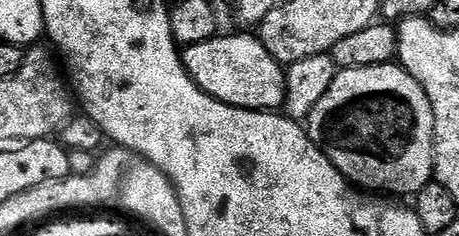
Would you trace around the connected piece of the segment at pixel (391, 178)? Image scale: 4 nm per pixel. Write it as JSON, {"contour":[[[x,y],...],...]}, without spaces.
{"contour":[[[391,62],[380,66],[368,66],[367,68],[341,69],[338,77],[332,82],[332,86],[328,86],[328,94],[324,94],[324,98],[320,98],[320,102],[316,102],[316,106],[310,111],[308,131],[314,145],[330,159],[332,166],[336,166],[336,170],[340,170],[343,178],[349,180],[359,190],[365,190],[370,194],[385,194],[390,198],[406,198],[402,196],[410,198],[435,179],[434,115],[432,114],[432,106],[428,102],[428,94],[424,94],[424,90],[420,86],[420,82],[416,82],[416,78],[412,78],[412,74],[405,72],[397,63]]]}

